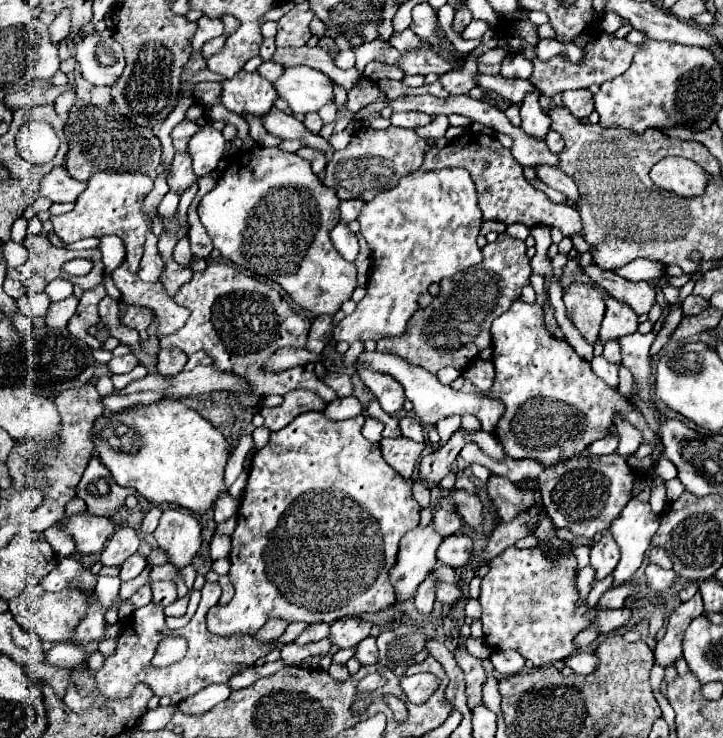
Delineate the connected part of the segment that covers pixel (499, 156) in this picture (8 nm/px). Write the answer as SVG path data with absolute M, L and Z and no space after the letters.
M462 134L460 138L454 138L448 142L444 148L430 146L426 160L422 164L422 170L442 170L448 166L458 166L466 168L476 182L478 188L478 204L482 210L484 220L494 220L494 222L504 222L504 224L526 224L526 226L556 226L564 236L580 234L582 222L580 214L566 204L554 204L544 192L534 190L524 174L522 166L514 160L510 150L504 150L496 138L488 136L478 136L478 134Z

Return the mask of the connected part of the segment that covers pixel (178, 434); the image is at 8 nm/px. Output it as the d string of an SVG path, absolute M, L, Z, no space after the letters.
M164 398L150 406L114 414L110 420L100 418L94 424L94 446L120 486L132 486L156 504L170 502L206 514L228 490L224 484L224 468L230 458L226 438L180 400Z

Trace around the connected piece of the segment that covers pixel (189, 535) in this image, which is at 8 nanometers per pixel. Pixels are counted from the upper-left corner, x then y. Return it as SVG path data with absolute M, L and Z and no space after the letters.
M168 508L162 512L154 538L168 552L170 562L176 568L184 568L200 550L200 524L194 516Z

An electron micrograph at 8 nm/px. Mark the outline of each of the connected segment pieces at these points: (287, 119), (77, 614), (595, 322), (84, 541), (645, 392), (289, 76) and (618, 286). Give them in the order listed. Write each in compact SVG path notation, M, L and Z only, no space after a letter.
M272 108L272 112L268 112L268 116L264 116L262 124L274 136L280 136L284 140L300 140L300 142L304 142L304 146L310 146L310 148L326 152L328 158L334 154L334 150L328 144L328 140L324 140L318 134L308 132L304 128L304 124L296 116L290 116L290 114L286 114L286 112L278 110L278 108Z
M36 584L36 586L26 588L18 598L8 600L8 606L16 622L22 628L32 630L42 642L66 642L70 632L76 628L76 624L80 622L84 614L86 598L76 588L64 588L60 592L46 592Z
M572 282L564 288L564 304L568 320L578 328L588 344L594 344L606 308L602 292L590 284Z
M78 514L70 516L64 528L74 536L76 552L80 556L90 556L104 550L106 540L116 530L116 522L110 516Z
M634 332L634 334L618 338L620 352L622 352L622 364L634 374L634 380L640 386L634 396L638 396L646 402L652 402L650 400L650 384L648 384L648 378L650 378L648 352L650 352L650 346L652 346L654 338L656 338L654 332L650 332L650 334Z
M308 66L286 68L280 80L274 82L274 88L294 114L318 112L334 98L330 78Z
M586 266L584 272L612 298L634 308L636 314L648 314L656 298L656 290L650 282L630 282L616 272L602 270L598 266Z

